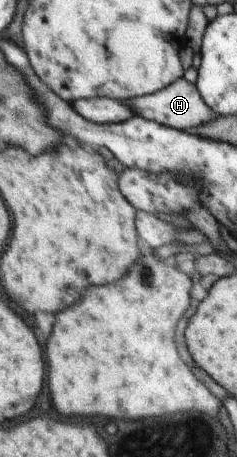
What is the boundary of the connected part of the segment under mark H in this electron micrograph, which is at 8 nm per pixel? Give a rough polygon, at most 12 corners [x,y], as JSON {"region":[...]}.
{"region":[[184,78],[125,101],[143,119],[189,129],[216,119]]}

